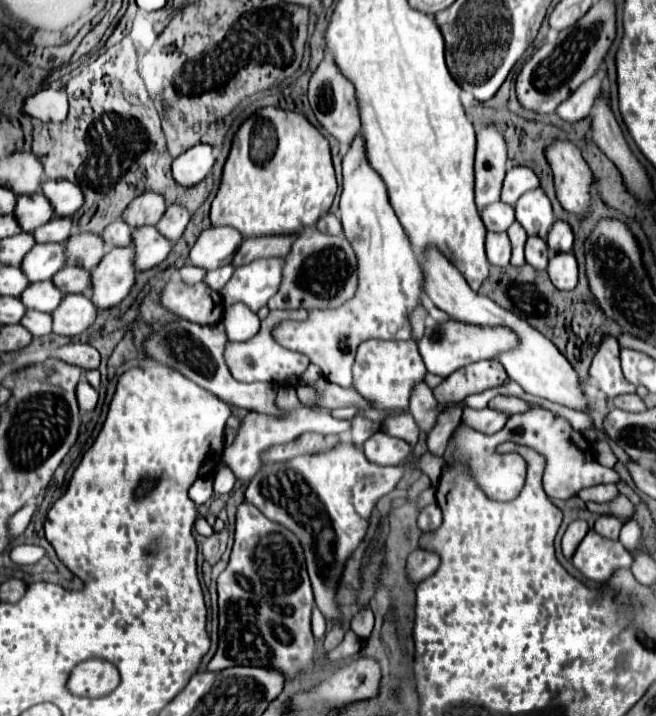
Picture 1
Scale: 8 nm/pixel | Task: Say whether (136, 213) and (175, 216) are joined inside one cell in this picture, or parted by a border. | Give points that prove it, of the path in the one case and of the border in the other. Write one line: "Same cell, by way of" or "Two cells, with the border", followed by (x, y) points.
Two cells, with the border (156, 226), (158, 225), (159, 220), (162, 220), (163, 214), (166, 212), (168, 205)

